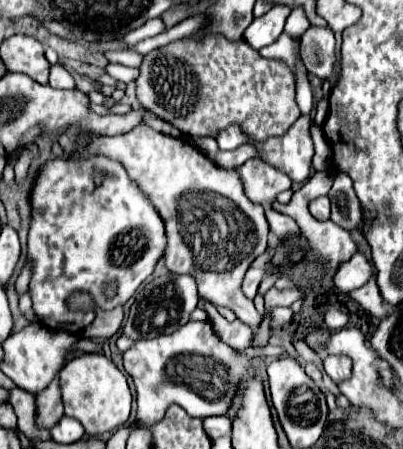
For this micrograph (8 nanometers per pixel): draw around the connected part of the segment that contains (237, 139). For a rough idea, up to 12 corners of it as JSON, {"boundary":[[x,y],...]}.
{"boundary":[[238,125],[220,131],[216,141],[220,149],[230,151],[248,137]]}

